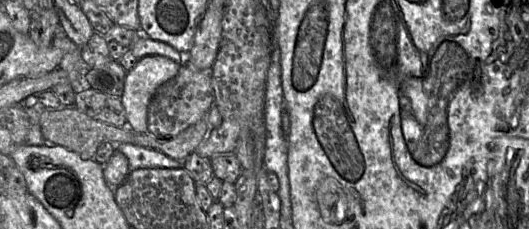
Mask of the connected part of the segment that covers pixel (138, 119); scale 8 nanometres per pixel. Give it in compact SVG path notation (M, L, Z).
M151 55L140 58L136 66L127 72L120 100L127 123L132 129L148 133L147 111L150 100L161 84L178 73L180 66L168 57Z

